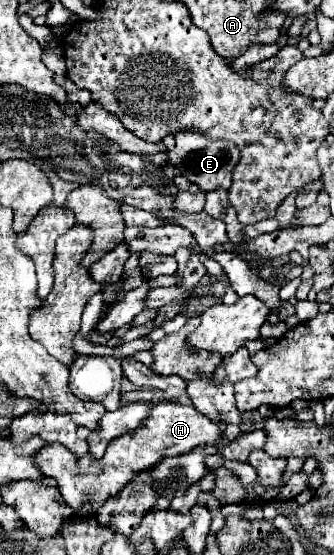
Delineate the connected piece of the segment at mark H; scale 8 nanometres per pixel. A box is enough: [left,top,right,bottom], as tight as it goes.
[36,401,224,513]

